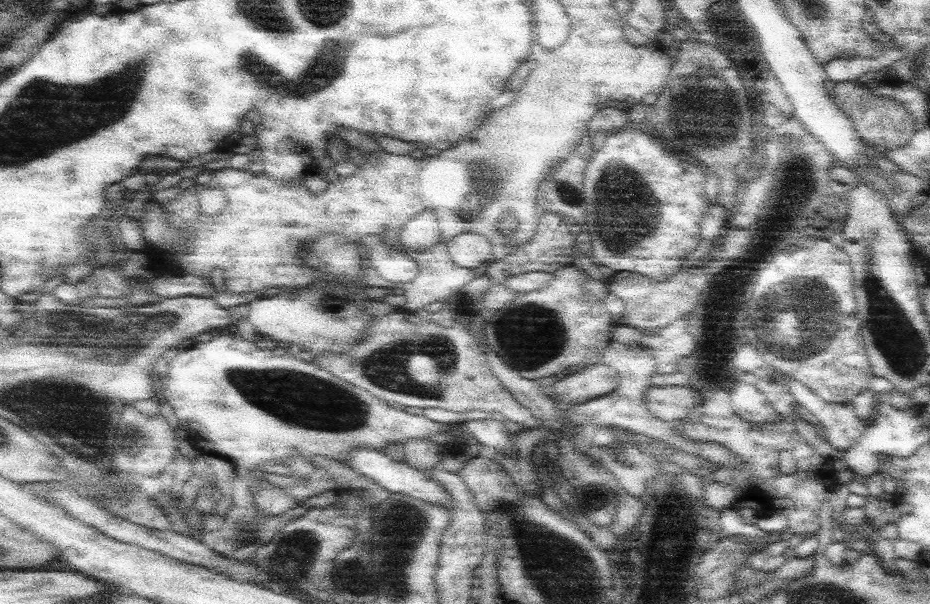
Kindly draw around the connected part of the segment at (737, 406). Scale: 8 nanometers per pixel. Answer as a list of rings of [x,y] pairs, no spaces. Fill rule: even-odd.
[[[741,380],[731,390],[731,404],[733,404],[731,412],[739,414],[743,420],[757,428],[775,426],[781,420],[781,414],[773,408],[765,394],[753,384],[745,384]]]

